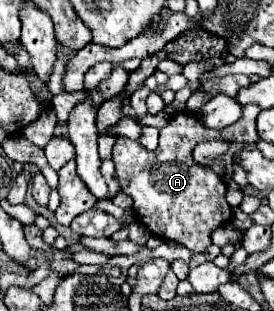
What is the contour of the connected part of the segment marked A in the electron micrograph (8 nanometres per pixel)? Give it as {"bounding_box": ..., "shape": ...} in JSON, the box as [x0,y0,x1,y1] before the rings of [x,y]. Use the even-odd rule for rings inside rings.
{"bounding_box":[112,105,258,251],"shape":[[[244,105],[244,113],[234,125],[224,129],[210,129],[198,119],[198,115],[180,111],[164,129],[160,129],[160,143],[156,151],[148,151],[138,141],[118,137],[112,149],[112,161],[116,165],[120,189],[132,197],[138,221],[146,225],[152,235],[176,241],[190,251],[206,251],[212,245],[212,231],[226,225],[232,219],[232,211],[226,201],[224,179],[210,165],[196,163],[192,159],[192,149],[200,141],[212,139],[230,143],[256,143],[258,113],[258,105]]]}

